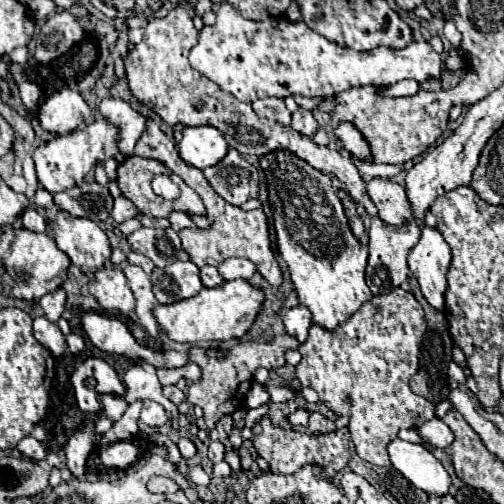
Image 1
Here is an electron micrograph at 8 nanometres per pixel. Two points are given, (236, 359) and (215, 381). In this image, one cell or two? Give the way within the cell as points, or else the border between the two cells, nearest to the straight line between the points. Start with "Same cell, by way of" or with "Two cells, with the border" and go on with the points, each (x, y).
Same cell, by way of (227, 363)

